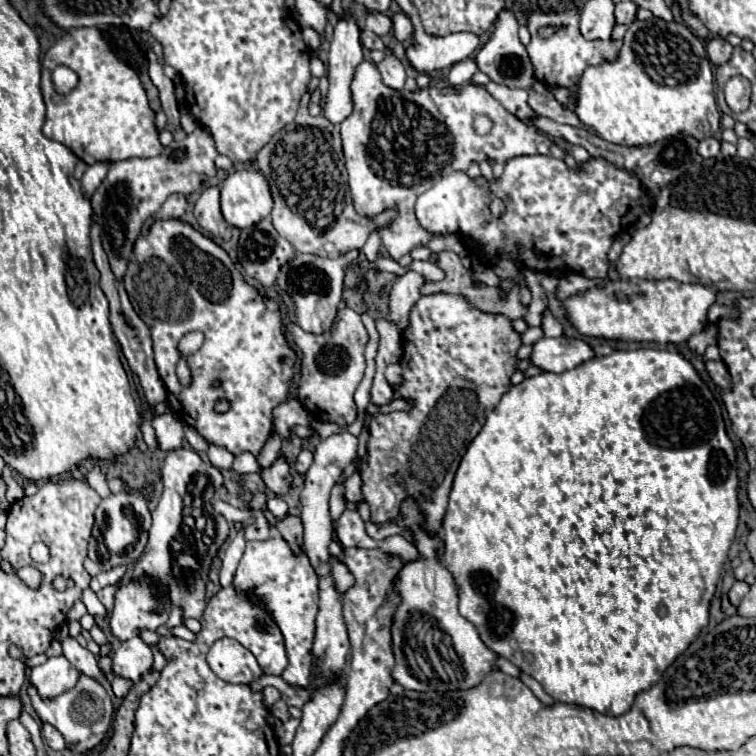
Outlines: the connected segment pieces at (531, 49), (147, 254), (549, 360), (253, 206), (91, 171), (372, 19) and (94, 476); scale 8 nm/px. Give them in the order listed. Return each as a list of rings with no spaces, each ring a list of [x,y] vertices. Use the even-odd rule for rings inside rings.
[[[569,4],[567,12],[563,12],[563,14],[535,12],[535,14],[531,14],[527,28],[531,32],[531,42],[527,46],[527,52],[529,52],[529,58],[533,60],[535,76],[543,84],[575,88],[585,66],[597,66],[605,60],[613,60],[613,56],[617,56],[617,52],[621,48],[621,40],[617,40],[617,42],[613,42],[613,40],[593,40],[593,42],[585,40],[579,32],[577,4]],[[545,26],[555,26],[557,30],[549,38],[543,38],[539,34],[539,30]]]
[[[175,218],[155,220],[149,232],[135,240],[133,256],[131,262],[127,264],[123,282],[135,312],[151,328],[155,362],[157,362],[159,376],[167,388],[167,402],[171,412],[183,424],[195,428],[209,444],[223,446],[235,456],[243,452],[251,452],[253,456],[259,456],[263,444],[273,432],[273,408],[283,404],[289,396],[291,378],[297,360],[283,332],[279,304],[263,296],[251,284],[247,284],[241,272],[231,262],[229,254],[217,242],[203,236],[191,224]],[[193,330],[203,332],[205,342],[195,354],[187,356],[187,366],[191,368],[191,384],[183,386],[175,372],[175,366],[181,356],[177,352],[177,342],[183,334]],[[281,356],[287,356],[287,360],[281,362]],[[215,380],[219,380],[221,384],[213,388]],[[219,400],[227,400],[231,404],[225,414],[215,412],[215,404]]]
[[[541,338],[533,346],[531,360],[547,372],[565,372],[595,358],[595,350],[579,338]]]
[[[257,170],[231,172],[221,184],[221,212],[229,226],[249,228],[273,210],[273,198],[265,178]]]
[[[97,162],[97,164],[87,166],[87,170],[85,170],[83,178],[81,178],[81,190],[83,190],[85,198],[91,200],[93,192],[99,188],[103,178],[107,176],[107,170],[109,170],[109,162]]]
[[[369,12],[365,26],[367,26],[371,32],[375,32],[377,36],[385,36],[385,34],[391,32],[393,22],[391,22],[389,14],[383,14],[383,12]]]
[[[95,464],[93,469],[86,475],[89,485],[99,494],[106,498],[111,494],[105,476],[101,473],[100,466]]]

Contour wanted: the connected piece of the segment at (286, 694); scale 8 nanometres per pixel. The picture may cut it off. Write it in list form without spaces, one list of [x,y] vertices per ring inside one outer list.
[[[262,675],[258,680],[249,683],[249,686],[253,691],[260,691],[266,686],[274,686],[279,690],[287,705],[296,708],[301,708],[311,696],[309,690],[294,691],[294,688],[287,684],[282,677],[273,675]]]

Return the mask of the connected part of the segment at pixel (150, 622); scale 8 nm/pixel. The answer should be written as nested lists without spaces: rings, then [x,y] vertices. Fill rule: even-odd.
[[[141,578],[137,582],[129,582],[117,590],[115,608],[109,618],[109,630],[117,640],[125,642],[125,640],[133,638],[135,634],[141,634],[143,630],[157,630],[159,626],[163,626],[169,618],[169,612],[171,612],[171,604],[169,604],[169,598],[165,596],[165,588],[153,590],[151,582],[147,578]],[[159,594],[163,594],[163,598],[159,598]]]

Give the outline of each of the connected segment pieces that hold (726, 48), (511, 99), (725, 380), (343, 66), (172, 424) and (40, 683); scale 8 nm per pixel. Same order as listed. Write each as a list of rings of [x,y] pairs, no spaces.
[[[711,38],[707,42],[707,54],[709,54],[709,60],[715,64],[715,66],[721,66],[725,64],[725,60],[729,60],[733,52],[733,46],[725,40],[725,38]]]
[[[489,82],[485,88],[503,108],[507,108],[507,112],[511,112],[521,122],[531,124],[531,120],[537,116],[533,108],[527,104],[527,90],[505,88],[503,84],[495,84],[495,82]]]
[[[707,360],[705,362],[705,370],[711,376],[711,380],[721,386],[721,388],[729,388],[731,380],[729,380],[729,372],[725,368],[725,364],[721,360]]]
[[[343,16],[339,18],[333,40],[331,40],[331,50],[329,50],[329,62],[327,62],[327,78],[329,78],[329,94],[327,94],[327,108],[323,116],[327,116],[333,124],[341,124],[345,116],[353,110],[353,102],[349,100],[349,80],[353,80],[353,68],[363,60],[363,46],[359,42],[359,26],[353,16]]]
[[[163,414],[163,416],[157,416],[153,420],[153,428],[155,428],[155,434],[159,438],[159,448],[169,452],[169,450],[175,450],[181,446],[183,442],[183,424],[179,424],[179,420],[175,420],[171,414]]]
[[[49,658],[45,664],[31,668],[29,684],[39,692],[43,700],[51,700],[77,684],[79,672],[67,658]]]

